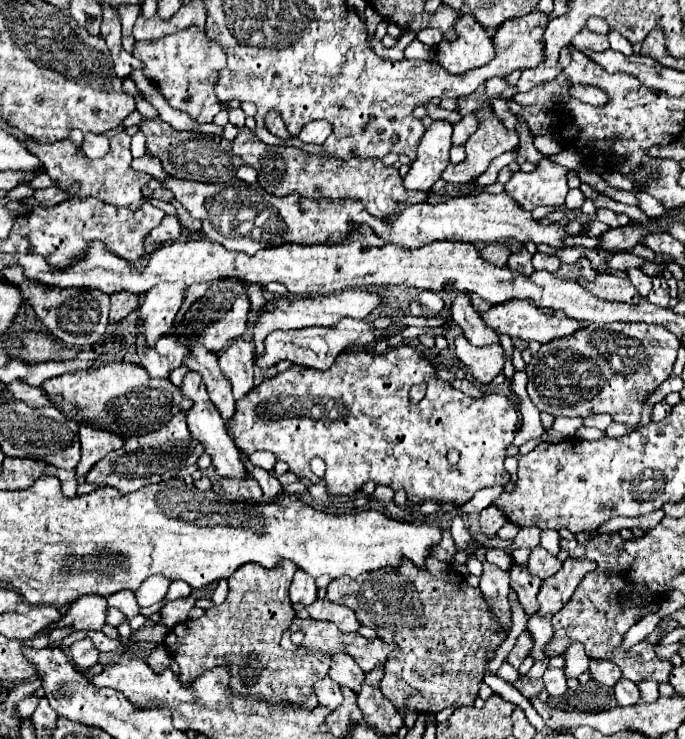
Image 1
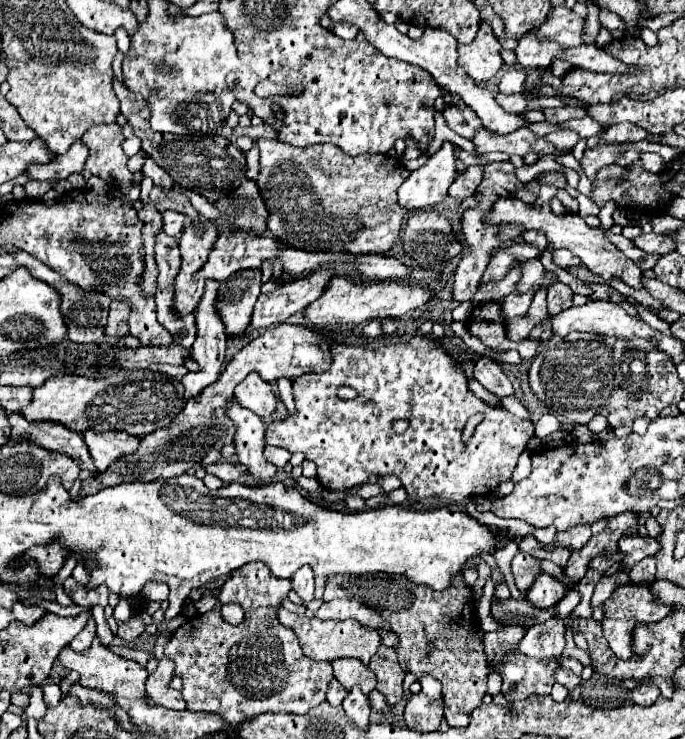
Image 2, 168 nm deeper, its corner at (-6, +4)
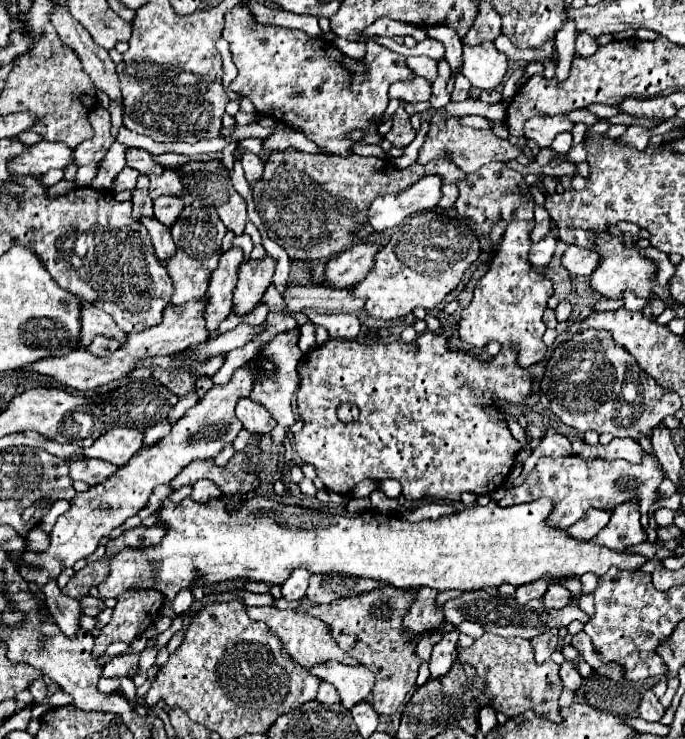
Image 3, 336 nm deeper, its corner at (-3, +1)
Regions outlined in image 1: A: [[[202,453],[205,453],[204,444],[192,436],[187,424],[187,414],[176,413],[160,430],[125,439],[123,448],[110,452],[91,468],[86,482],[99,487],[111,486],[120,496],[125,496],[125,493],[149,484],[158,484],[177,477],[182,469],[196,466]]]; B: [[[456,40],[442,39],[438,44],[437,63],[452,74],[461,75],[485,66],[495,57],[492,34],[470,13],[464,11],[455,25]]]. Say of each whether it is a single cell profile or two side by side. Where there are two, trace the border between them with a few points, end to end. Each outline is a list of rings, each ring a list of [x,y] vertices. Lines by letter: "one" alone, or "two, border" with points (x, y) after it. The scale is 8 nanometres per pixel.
A: one
B: one

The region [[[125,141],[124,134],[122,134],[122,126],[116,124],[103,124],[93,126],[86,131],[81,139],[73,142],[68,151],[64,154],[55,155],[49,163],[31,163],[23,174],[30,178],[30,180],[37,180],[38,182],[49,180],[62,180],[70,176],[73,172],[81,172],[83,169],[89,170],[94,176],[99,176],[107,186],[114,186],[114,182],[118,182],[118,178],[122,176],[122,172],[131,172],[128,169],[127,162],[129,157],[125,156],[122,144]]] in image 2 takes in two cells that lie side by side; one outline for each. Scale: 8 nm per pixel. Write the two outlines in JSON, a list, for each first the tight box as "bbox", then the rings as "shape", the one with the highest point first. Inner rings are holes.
[{"bbox":[79,124,131,187],"shape":[[[120,124],[93,126],[79,141],[89,150],[84,169],[99,176],[108,187],[118,182],[122,172],[131,172],[127,165],[129,157],[125,156],[122,148],[125,137]]]},{"bbox":[23,142,88,182],"shape":[[[73,142],[64,154],[55,155],[49,163],[31,163],[23,174],[38,182],[68,179],[73,172],[82,173],[88,151],[83,142]]]}]

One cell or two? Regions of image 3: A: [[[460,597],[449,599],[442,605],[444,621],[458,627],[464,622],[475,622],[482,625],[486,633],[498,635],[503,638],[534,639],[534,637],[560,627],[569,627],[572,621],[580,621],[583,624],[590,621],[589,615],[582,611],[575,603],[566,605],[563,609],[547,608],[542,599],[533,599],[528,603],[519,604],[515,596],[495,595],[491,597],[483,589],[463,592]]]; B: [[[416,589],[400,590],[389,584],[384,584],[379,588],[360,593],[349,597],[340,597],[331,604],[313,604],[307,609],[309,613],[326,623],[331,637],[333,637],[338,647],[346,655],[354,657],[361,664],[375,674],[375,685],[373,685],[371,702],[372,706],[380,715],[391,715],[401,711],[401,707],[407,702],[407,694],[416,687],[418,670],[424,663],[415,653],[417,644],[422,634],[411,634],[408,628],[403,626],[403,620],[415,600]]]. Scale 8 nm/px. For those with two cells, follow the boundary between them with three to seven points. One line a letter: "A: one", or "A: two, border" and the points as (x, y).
A: one
B: one

